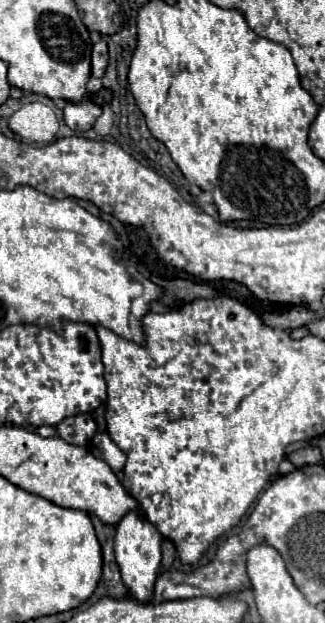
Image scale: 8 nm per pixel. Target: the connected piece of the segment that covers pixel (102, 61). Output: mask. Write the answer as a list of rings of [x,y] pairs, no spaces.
[[[100,40],[92,48],[92,76],[102,78],[106,72],[106,66],[108,66],[108,48],[106,48],[106,42]]]

